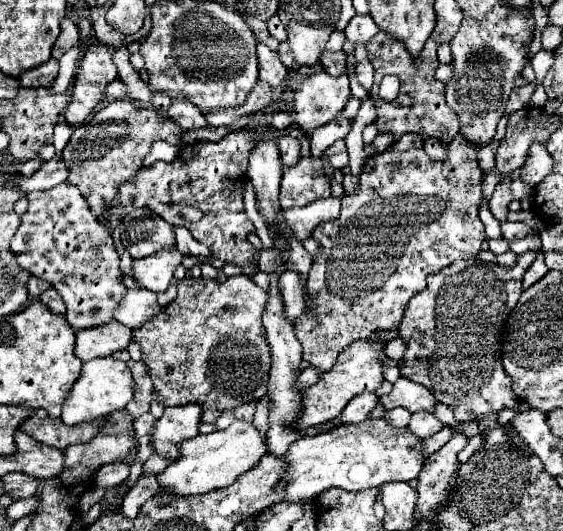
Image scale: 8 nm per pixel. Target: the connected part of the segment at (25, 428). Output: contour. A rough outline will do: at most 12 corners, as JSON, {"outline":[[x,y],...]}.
{"outline":[[36,408],[18,428],[64,450],[90,442],[104,420],[68,426]]}

